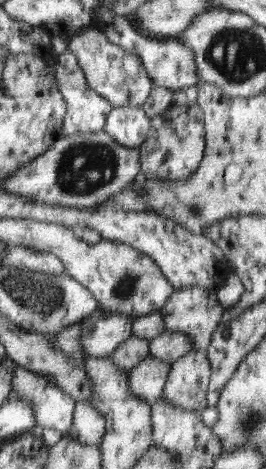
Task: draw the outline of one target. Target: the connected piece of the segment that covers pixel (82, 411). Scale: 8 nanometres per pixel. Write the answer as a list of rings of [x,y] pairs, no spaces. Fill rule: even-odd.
[[[76,403],[69,431],[71,439],[85,445],[100,444],[105,430],[106,420],[94,408],[87,403]]]

